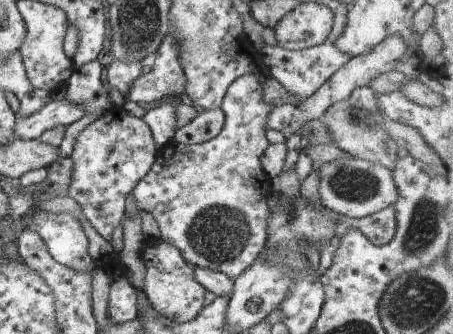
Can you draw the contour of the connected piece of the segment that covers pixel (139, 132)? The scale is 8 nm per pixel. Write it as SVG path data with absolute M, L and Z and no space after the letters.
M113 105L92 123L91 161L87 156L88 142L90 142L89 125L76 137L73 148L76 164L68 196L80 204L84 216L96 228L98 234L111 243L113 232L125 218L126 197L151 169L158 148L150 127L141 118Z

